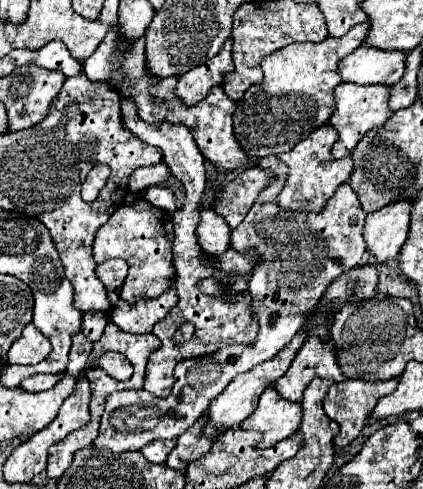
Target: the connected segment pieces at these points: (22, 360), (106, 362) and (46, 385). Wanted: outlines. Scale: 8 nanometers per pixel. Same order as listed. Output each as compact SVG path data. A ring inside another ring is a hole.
M30 322L24 328L22 336L8 350L8 362L17 365L36 365L48 356L50 350L50 340L46 340L46 336Z
M106 352L100 360L96 360L96 364L104 366L104 370L116 380L128 380L132 376L130 362L118 352Z
M36 374L36 376L30 376L30 378L24 378L20 382L20 386L26 390L26 392L44 392L44 390L50 390L62 376L46 376L46 374Z

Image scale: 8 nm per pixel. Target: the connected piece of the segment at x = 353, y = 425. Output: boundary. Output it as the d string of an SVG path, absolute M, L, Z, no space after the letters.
M392 378L392 380L384 380L384 382L366 382L366 380L344 380L344 382L338 382L338 384L332 384L328 388L328 394L324 398L324 412L330 420L334 420L338 426L340 426L340 434L334 438L334 444L344 448L348 444L352 444L362 428L366 426L366 420L368 416L372 414L376 402L386 396L386 394L392 394L398 386L398 380Z

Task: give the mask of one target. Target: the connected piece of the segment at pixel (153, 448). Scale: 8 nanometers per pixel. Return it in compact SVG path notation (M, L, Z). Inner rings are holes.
M156 440L154 444L148 444L146 448L142 448L140 452L142 452L142 454L146 456L146 460L150 460L152 464L164 464L174 446L176 446L176 440Z

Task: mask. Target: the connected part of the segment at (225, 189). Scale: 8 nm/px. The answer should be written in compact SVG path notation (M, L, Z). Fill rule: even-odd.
M258 166L240 170L238 176L228 182L226 186L220 186L214 192L214 210L228 222L230 228L238 228L238 224L246 218L250 212L254 200L258 194L274 180L274 172L262 170ZM222 190L222 200L218 200L218 192Z

